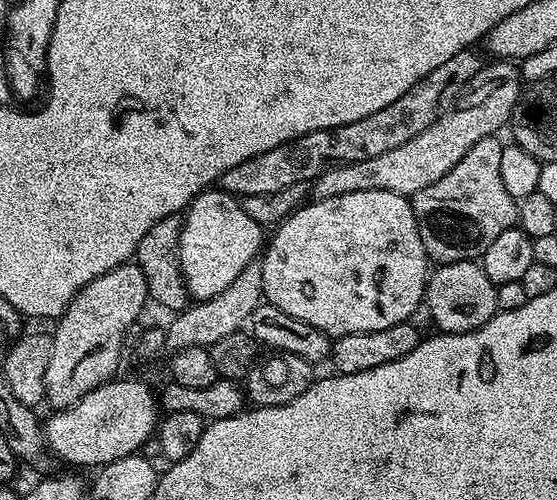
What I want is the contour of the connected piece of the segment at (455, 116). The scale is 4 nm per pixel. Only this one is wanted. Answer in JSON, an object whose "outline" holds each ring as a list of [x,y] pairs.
{"outline":[[[490,62],[473,76],[464,90],[457,93],[458,101],[454,108],[447,107],[416,138],[388,150],[388,154],[379,154],[377,158],[368,158],[364,162],[352,162],[348,166],[330,168],[313,181],[312,196],[315,200],[336,198],[340,194],[356,194],[356,190],[388,190],[401,196],[412,198],[424,186],[440,182],[476,142],[501,133],[509,125],[510,115],[518,105],[524,91],[524,80],[519,69],[510,62]]]}

